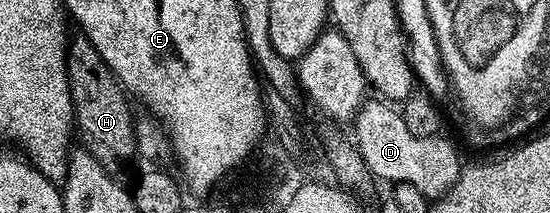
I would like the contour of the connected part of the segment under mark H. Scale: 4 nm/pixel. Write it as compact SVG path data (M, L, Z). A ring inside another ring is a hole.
M83 35L74 36L70 40L67 75L75 129L79 137L81 133L80 144L108 171L116 171L120 165L134 160L137 157L137 126L133 109L129 106L130 98L111 67L107 67L103 55L99 55L99 51L95 51L95 47Z

